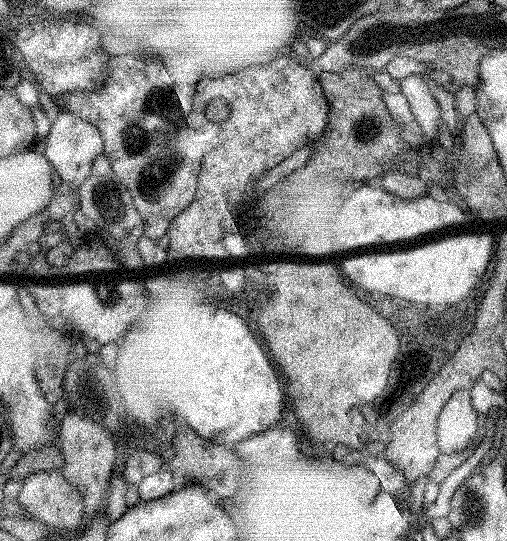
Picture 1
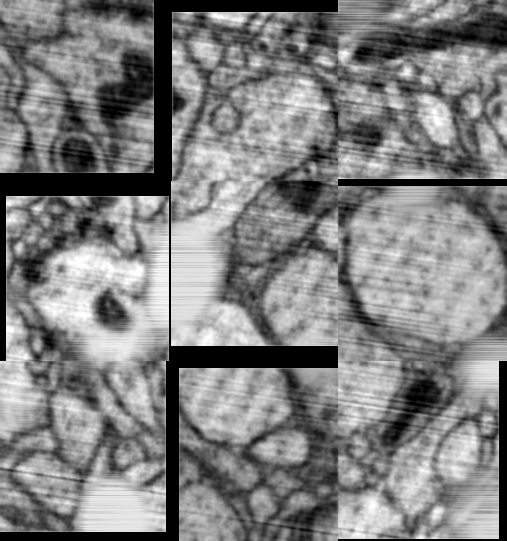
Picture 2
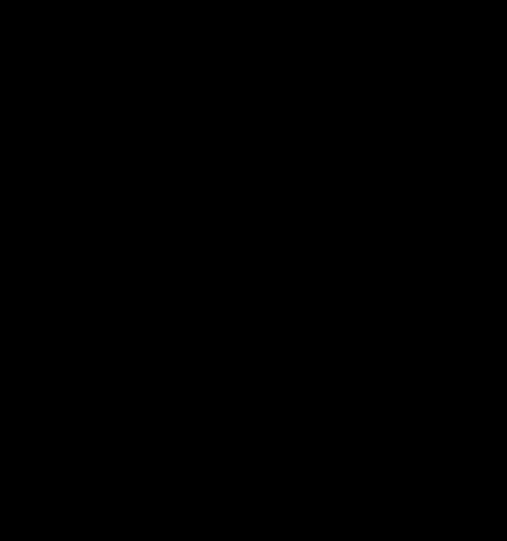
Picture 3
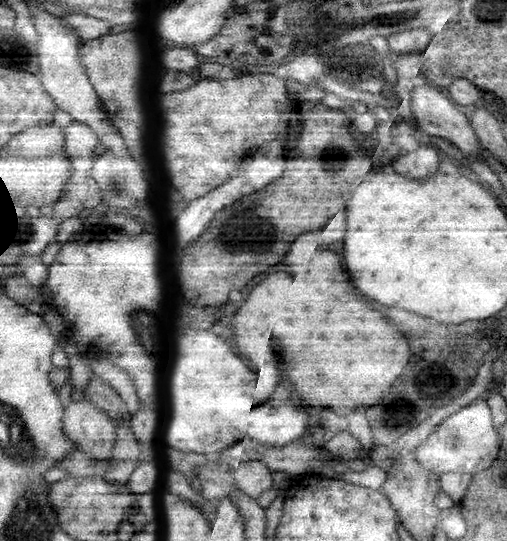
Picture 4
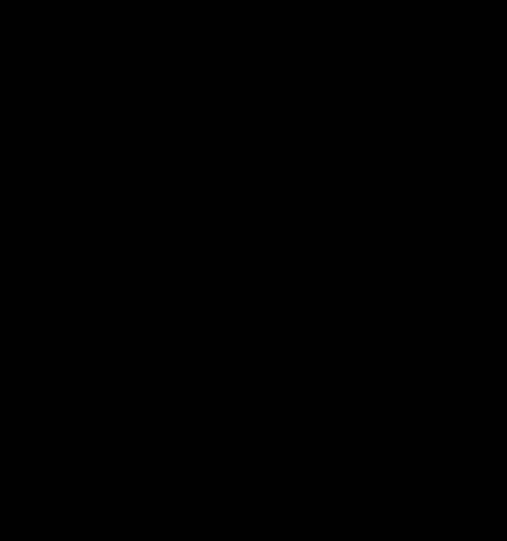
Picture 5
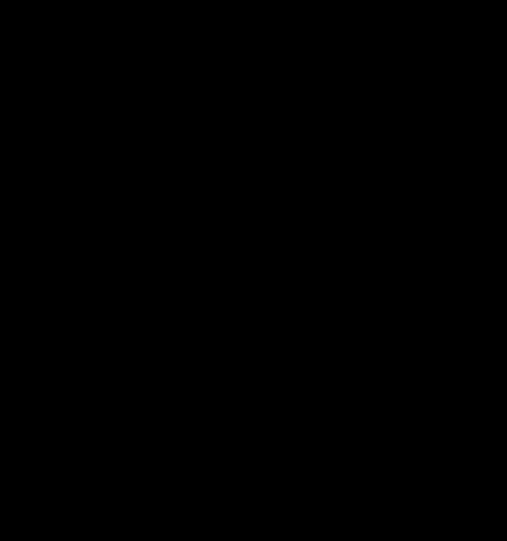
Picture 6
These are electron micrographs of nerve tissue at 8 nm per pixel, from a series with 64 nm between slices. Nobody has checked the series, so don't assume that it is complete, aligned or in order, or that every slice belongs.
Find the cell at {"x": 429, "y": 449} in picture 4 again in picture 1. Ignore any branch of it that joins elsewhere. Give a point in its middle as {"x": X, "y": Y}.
{"x": 456, "y": 425}

